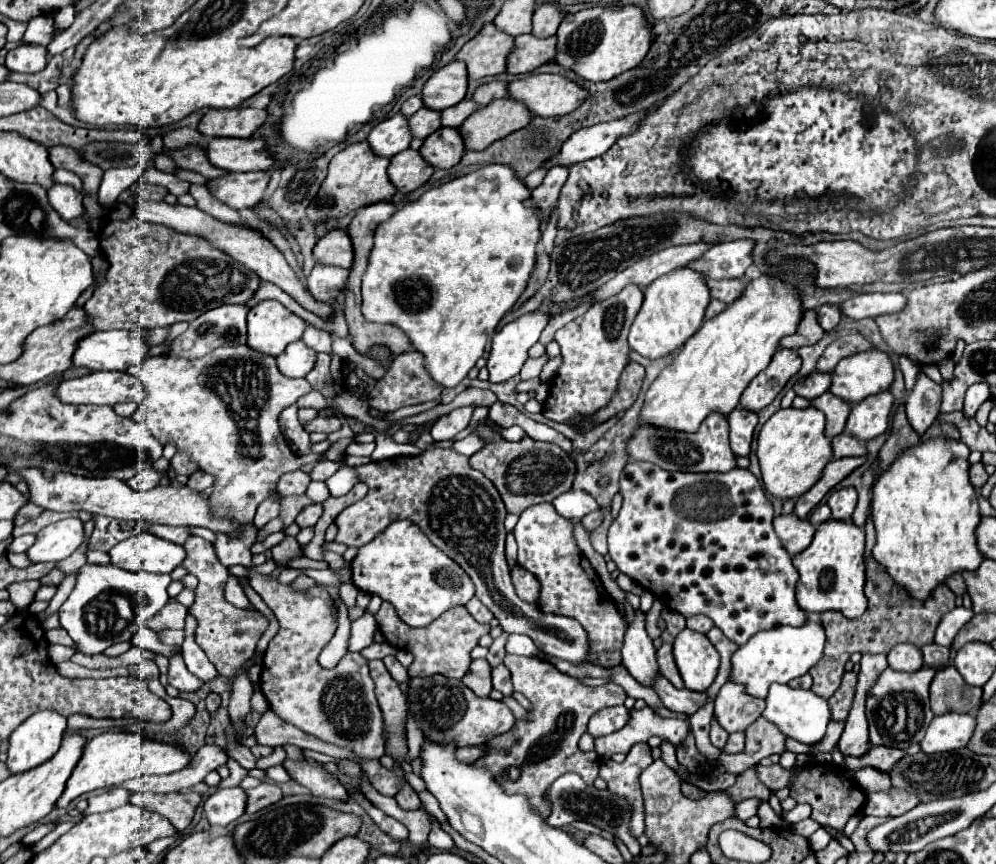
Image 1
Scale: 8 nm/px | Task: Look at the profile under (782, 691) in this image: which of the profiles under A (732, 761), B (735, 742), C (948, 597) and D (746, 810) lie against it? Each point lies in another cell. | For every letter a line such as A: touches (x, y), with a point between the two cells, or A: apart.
A: touches (775, 724)
B: apart
C: touches (818, 695)
D: apart

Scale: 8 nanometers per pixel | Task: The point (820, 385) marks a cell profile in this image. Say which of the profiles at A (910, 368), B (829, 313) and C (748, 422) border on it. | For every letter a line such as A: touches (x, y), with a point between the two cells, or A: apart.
A: apart
B: apart
C: apart

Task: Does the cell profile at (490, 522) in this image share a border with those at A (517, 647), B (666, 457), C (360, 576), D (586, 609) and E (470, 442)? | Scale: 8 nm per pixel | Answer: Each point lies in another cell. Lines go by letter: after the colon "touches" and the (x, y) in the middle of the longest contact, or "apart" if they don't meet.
A: touches (530, 639)
B: apart
C: touches (431, 542)
D: touches (571, 618)
E: touches (459, 452)

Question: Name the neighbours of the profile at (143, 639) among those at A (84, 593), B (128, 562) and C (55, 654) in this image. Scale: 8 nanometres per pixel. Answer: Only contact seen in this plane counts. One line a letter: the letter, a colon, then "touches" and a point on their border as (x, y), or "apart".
A: touches (135, 632)
B: apart
C: apart

